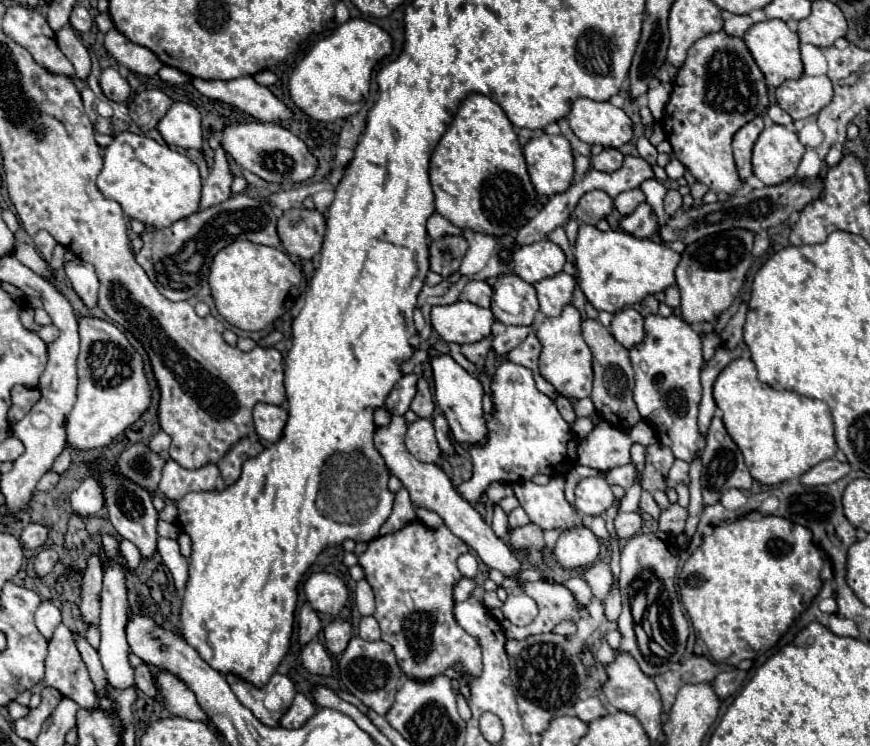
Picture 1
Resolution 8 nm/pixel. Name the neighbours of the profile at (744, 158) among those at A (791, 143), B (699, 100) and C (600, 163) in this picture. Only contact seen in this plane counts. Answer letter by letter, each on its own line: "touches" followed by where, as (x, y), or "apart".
A: touches (753, 147)
B: touches (732, 146)
C: apart

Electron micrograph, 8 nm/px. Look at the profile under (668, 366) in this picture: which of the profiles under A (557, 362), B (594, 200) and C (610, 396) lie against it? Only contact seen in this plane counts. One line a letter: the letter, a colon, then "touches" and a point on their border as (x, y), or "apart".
A: apart
B: apart
C: touches (634, 385)

